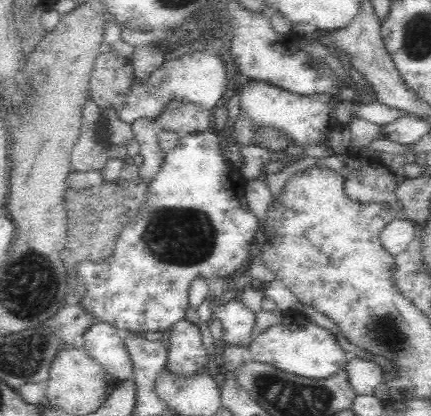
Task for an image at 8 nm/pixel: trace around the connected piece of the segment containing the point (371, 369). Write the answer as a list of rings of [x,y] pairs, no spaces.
[[[351,357],[348,361],[351,386],[361,394],[371,394],[374,388],[384,380],[385,371],[373,360]]]

